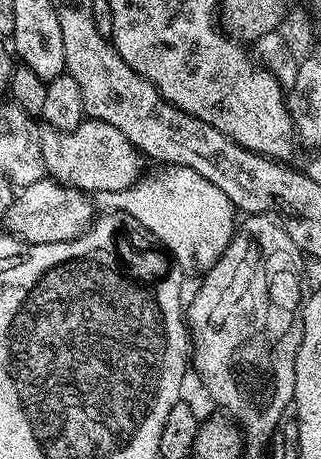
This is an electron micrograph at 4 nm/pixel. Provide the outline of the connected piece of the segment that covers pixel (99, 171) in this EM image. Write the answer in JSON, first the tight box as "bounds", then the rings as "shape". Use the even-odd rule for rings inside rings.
{"bounds":[41,117,143,192],"shape":[[[87,117],[76,128],[57,130],[46,124],[41,127],[46,173],[59,182],[69,183],[85,192],[92,190],[119,190],[125,192],[143,173],[143,155],[124,136],[122,127]],[[142,170],[142,171],[141,171]]]}

